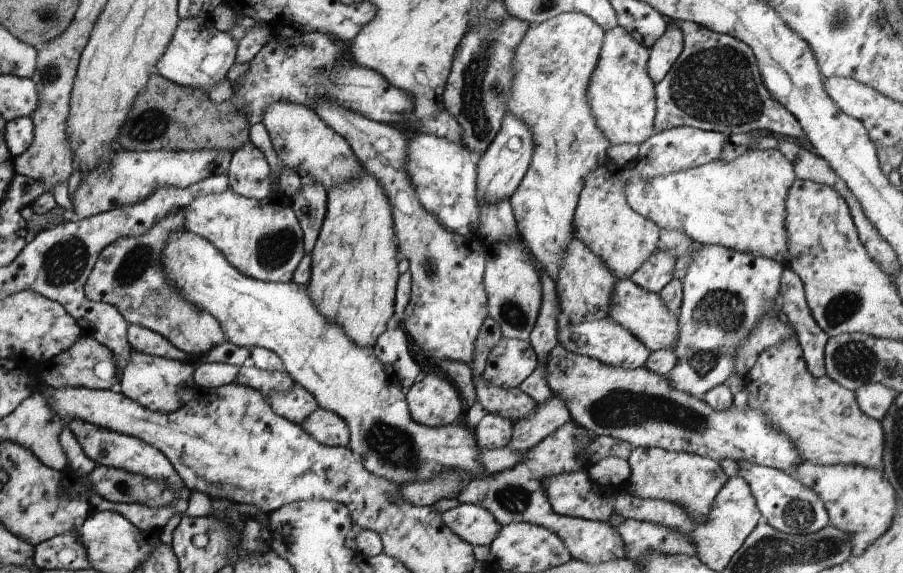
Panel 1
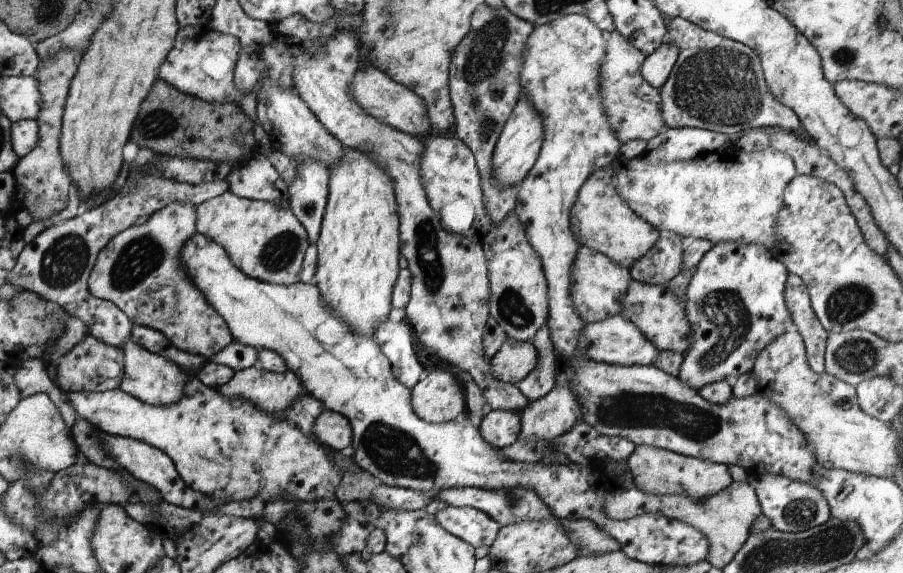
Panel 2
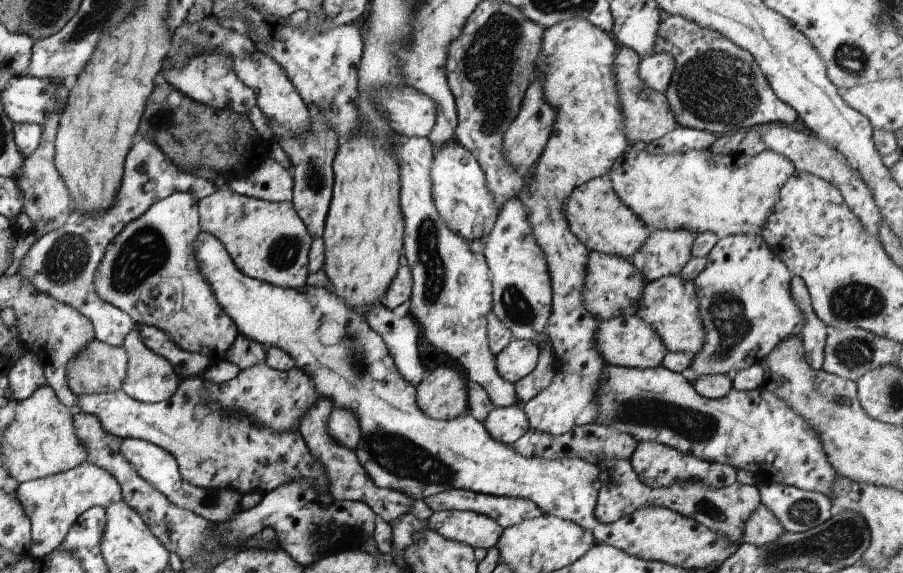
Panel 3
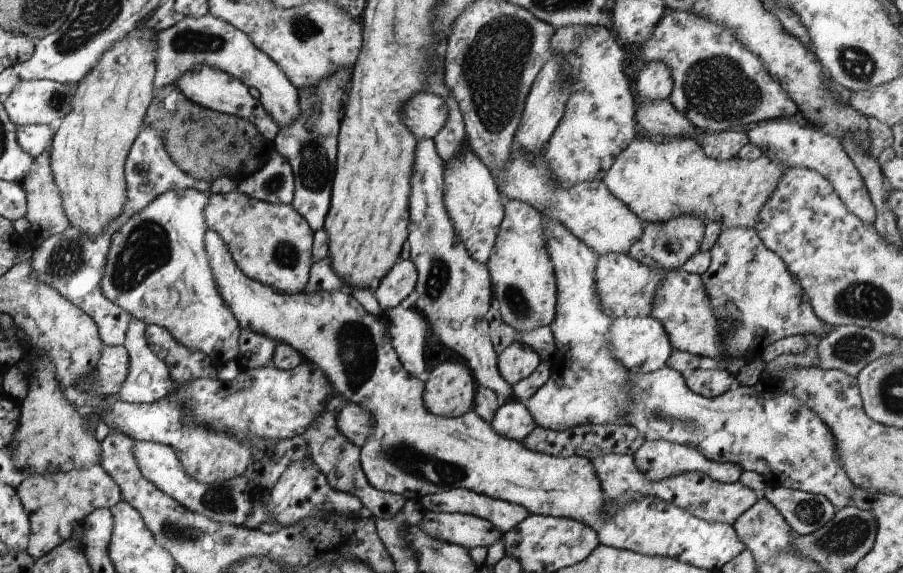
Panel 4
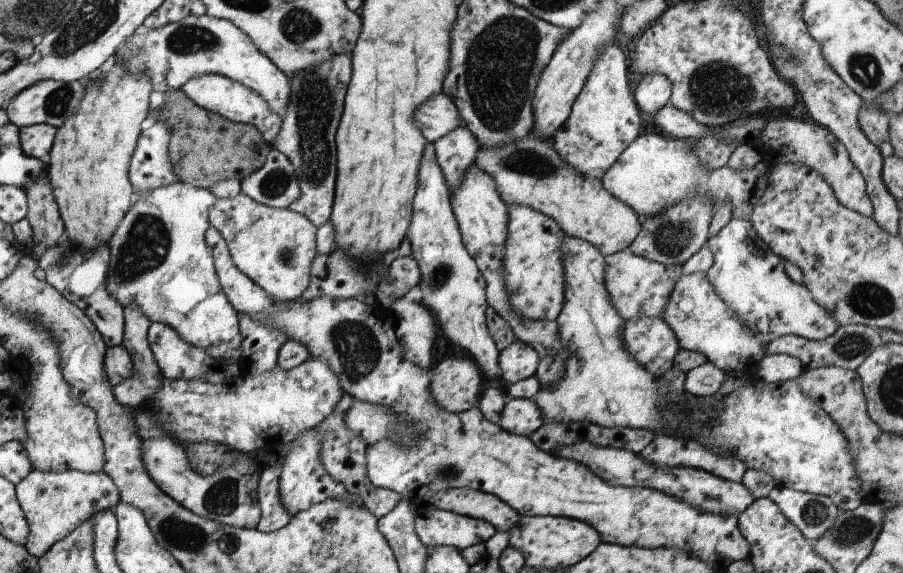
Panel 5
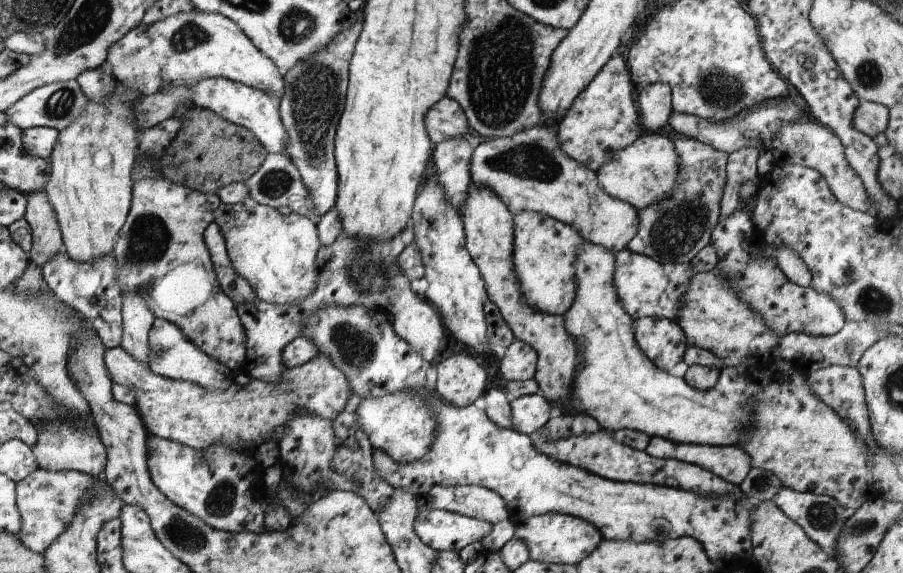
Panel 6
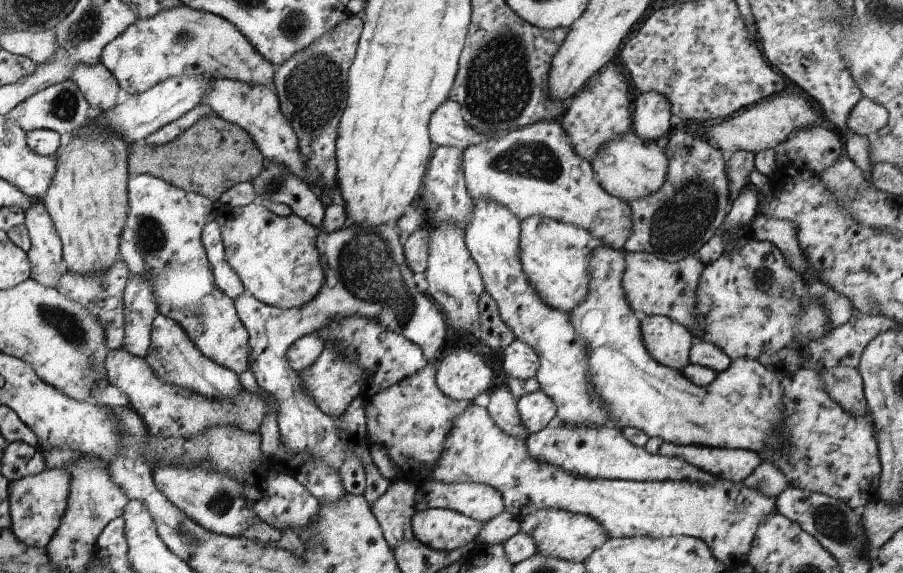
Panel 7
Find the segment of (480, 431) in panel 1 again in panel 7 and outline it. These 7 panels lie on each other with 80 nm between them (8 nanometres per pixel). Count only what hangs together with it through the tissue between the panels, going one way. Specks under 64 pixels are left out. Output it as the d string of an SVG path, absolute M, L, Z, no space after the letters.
M539 389L517 400L517 412L525 432L530 436L556 422L556 404Z

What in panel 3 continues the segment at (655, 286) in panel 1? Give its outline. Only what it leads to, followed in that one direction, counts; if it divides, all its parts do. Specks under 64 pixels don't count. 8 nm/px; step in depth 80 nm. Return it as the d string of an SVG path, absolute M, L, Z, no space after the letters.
M684 229L652 230L649 239L630 261L648 283L670 275L680 275L692 258L695 236Z

